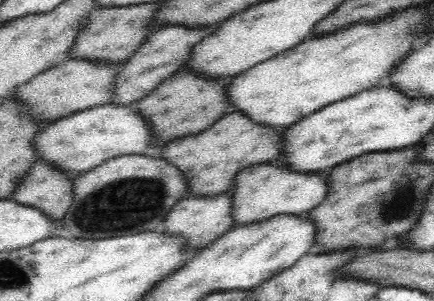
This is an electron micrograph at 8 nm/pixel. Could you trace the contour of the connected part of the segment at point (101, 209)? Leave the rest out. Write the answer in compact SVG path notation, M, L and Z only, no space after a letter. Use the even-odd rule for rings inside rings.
M122 155L101 162L73 179L75 199L62 219L63 227L83 239L110 238L143 230L165 231L165 215L189 193L189 178L165 157Z

